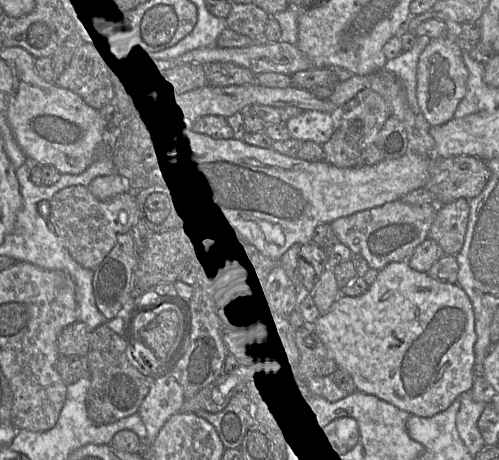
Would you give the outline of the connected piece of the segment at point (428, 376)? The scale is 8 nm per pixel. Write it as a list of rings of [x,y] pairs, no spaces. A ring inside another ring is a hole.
[[[407,261],[391,262],[379,270],[375,281],[369,285],[369,289],[363,295],[347,296],[343,295],[339,289],[339,295],[329,310],[320,314],[311,326],[334,359],[337,367],[345,370],[352,377],[357,391],[375,395],[411,415],[432,417],[446,410],[462,393],[470,391],[473,387],[476,376],[474,344],[477,334],[473,306],[468,295],[458,284],[435,280],[426,272],[412,269]]]

